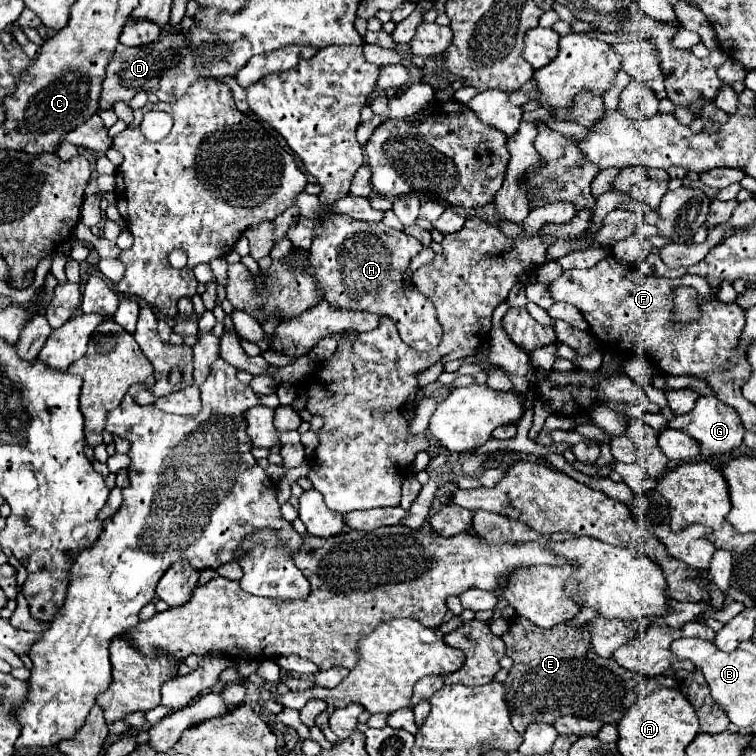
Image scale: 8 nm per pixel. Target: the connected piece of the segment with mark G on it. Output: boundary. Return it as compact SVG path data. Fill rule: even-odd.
M702 396L696 402L694 410L690 410L684 416L676 416L674 420L670 420L668 428L682 430L690 438L694 438L700 444L700 456L702 458L724 456L724 454L730 454L732 450L736 450L736 448L740 448L744 444L744 440L742 440L744 426L742 426L742 420L740 420L738 412L734 408L730 408L728 404L722 404L716 396Z

